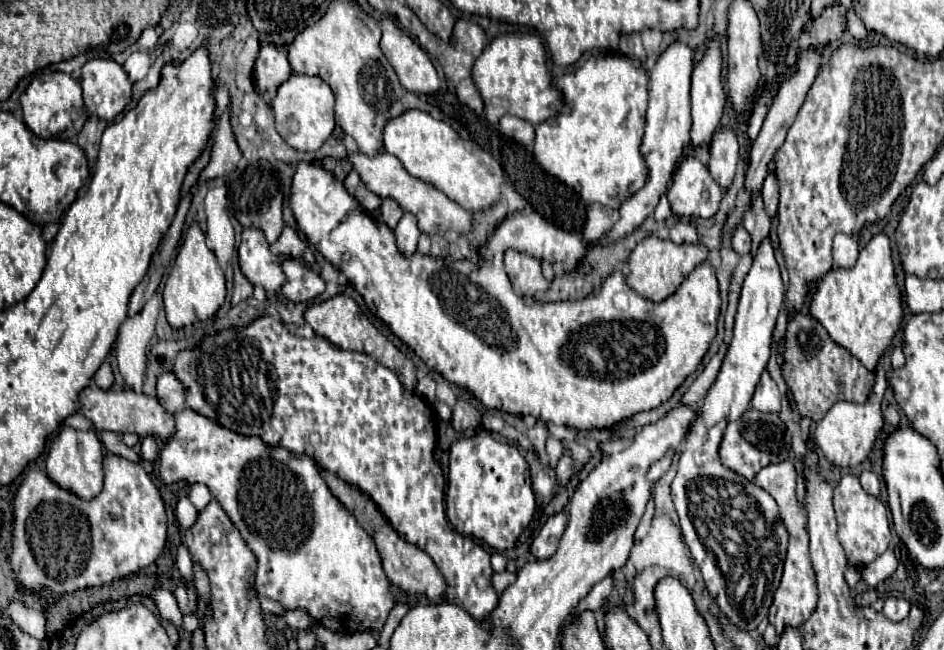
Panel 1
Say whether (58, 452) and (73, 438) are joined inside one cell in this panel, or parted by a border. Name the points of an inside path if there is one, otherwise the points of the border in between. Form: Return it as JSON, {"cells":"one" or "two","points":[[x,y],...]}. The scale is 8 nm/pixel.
{"cells":"one","points":[[64,444]]}

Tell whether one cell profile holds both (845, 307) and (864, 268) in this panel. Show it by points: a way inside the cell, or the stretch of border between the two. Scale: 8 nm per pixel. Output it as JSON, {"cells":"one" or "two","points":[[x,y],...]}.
{"cells":"one","points":[[847,307]]}

